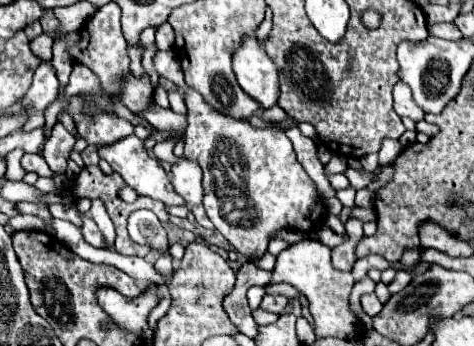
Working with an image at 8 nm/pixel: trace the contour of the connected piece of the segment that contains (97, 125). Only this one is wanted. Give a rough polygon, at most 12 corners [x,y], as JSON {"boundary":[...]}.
{"boundary":[[79,97],[67,113],[89,145],[107,147],[133,135],[131,121],[115,113],[81,113]]}

